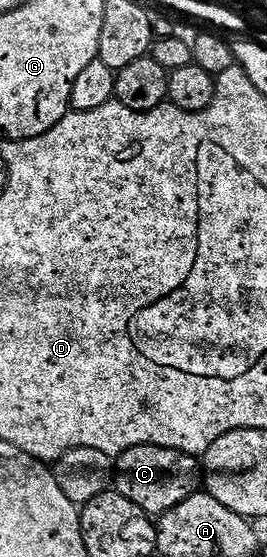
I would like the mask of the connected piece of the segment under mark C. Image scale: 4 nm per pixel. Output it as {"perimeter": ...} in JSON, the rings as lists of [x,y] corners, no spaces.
{"perimeter":[[[139,446],[119,455],[114,470],[114,486],[126,500],[138,504],[149,516],[170,512],[182,500],[197,493],[202,486],[202,466],[191,454],[171,450],[165,446]]]}

